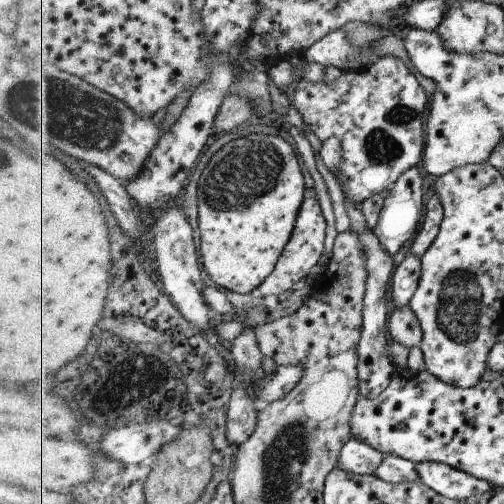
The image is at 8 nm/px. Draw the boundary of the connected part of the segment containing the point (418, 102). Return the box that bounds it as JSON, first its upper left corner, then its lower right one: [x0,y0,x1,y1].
[293,57,429,210]

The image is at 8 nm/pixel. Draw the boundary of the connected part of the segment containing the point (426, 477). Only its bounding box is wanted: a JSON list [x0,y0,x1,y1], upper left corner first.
[417,461,495,500]

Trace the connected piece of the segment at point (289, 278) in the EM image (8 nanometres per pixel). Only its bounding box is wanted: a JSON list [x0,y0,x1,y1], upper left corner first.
[259,194,327,300]

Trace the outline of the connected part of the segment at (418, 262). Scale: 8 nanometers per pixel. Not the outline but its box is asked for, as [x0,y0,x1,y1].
[390,254,422,309]

